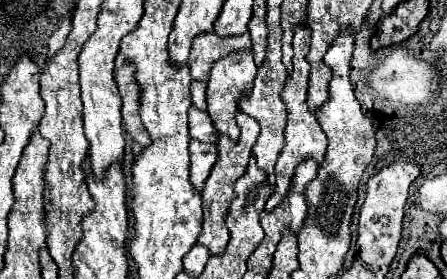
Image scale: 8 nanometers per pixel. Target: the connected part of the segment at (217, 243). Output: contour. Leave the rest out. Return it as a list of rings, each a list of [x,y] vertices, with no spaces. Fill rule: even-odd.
[[[236,113],[236,123],[242,131],[240,139],[238,141],[232,141],[228,135],[220,135],[220,141],[218,141],[218,163],[214,165],[210,177],[206,179],[206,185],[204,185],[204,191],[202,191],[202,209],[204,209],[204,227],[202,227],[202,235],[198,239],[200,245],[208,247],[212,255],[220,255],[226,245],[228,245],[228,239],[230,239],[230,231],[226,227],[226,217],[228,217],[228,207],[230,203],[234,201],[234,183],[246,173],[246,165],[248,165],[248,159],[250,159],[250,153],[252,153],[252,147],[258,139],[258,133],[260,133],[260,125],[256,119],[252,119],[250,115],[244,115],[244,113]]]

